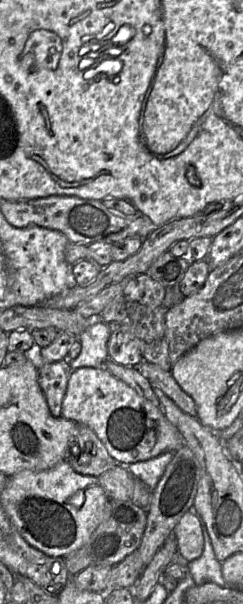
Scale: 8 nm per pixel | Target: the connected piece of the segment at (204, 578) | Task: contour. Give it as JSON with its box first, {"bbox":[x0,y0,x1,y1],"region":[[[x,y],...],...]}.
{"bbox":[186,521,227,587],"region":[[[202,521],[204,534],[204,549],[201,556],[188,564],[186,572],[192,577],[196,585],[215,583],[226,587],[227,583],[222,576],[221,563],[215,556],[207,528]]]}

